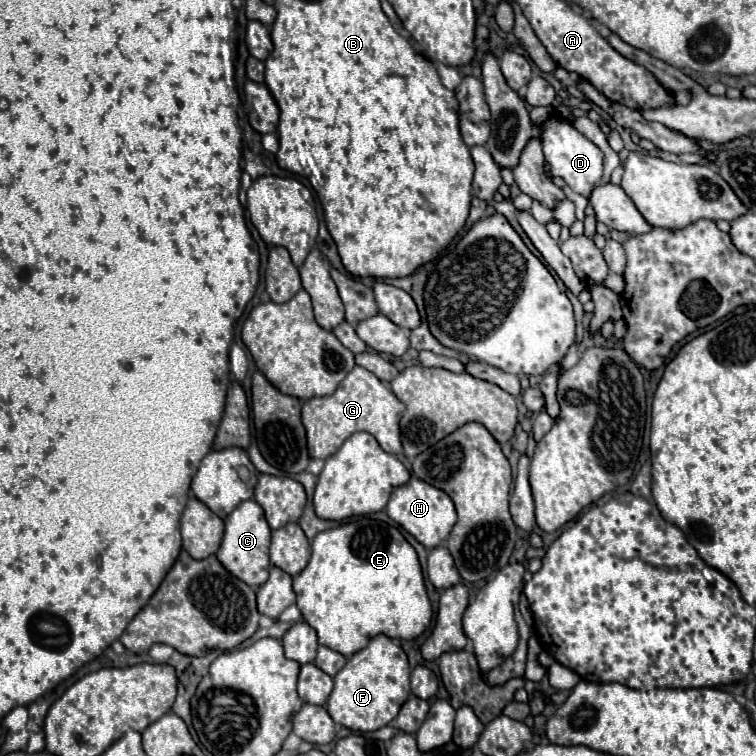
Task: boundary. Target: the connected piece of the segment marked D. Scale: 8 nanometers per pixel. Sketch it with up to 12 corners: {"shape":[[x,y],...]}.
{"shape":[[568,120],[540,126],[550,174],[588,196],[602,152]]}

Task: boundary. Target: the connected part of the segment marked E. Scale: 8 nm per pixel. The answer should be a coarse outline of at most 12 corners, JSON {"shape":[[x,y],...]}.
{"shape":[[384,512],[320,532],[294,578],[320,644],[356,654],[432,620]]}

